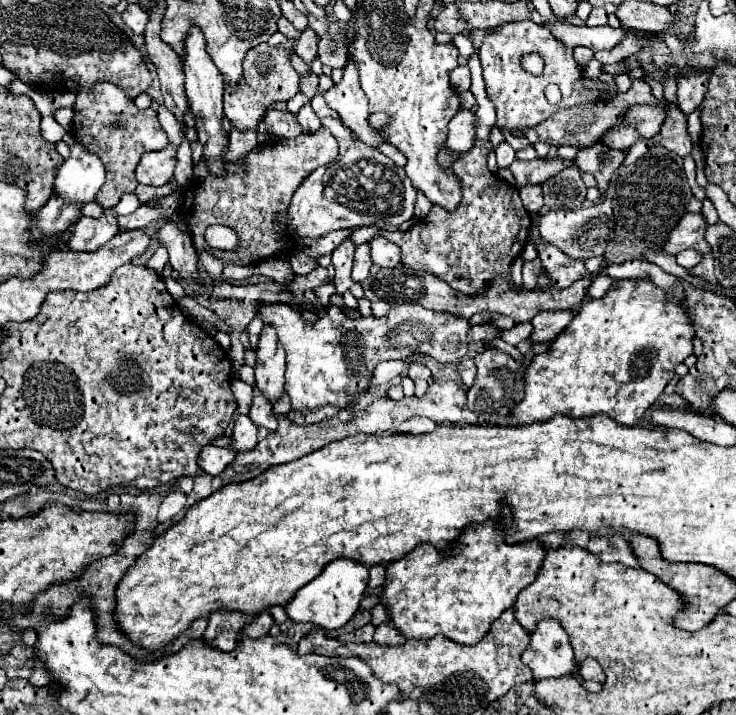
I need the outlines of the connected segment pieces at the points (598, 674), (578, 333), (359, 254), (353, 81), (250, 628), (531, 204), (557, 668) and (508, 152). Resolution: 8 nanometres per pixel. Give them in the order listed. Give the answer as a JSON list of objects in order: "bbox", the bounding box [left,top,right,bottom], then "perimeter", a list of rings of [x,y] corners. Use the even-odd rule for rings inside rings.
[{"bbox":[581,660,603,682],"perimeter":[[[585,660],[581,664],[581,676],[585,680],[593,680],[593,682],[603,682],[603,670],[599,668],[599,664],[595,660]]]},{"bbox":[509,280,695,426],"perimeter":[[[619,280],[619,284],[615,284],[615,288],[611,288],[611,292],[607,292],[607,296],[603,296],[601,300],[585,300],[581,310],[575,314],[575,318],[571,320],[571,324],[551,342],[549,350],[543,354],[533,356],[533,360],[529,362],[523,382],[525,382],[525,398],[513,406],[511,414],[509,414],[509,426],[523,426],[523,424],[531,424],[531,422],[545,422],[547,418],[553,418],[555,414],[563,414],[569,418],[587,418],[587,416],[595,416],[595,414],[605,414],[609,418],[613,418],[617,424],[623,426],[637,426],[645,414],[645,410],[659,398],[659,394],[663,392],[663,388],[667,386],[667,382],[675,376],[675,366],[679,362],[683,362],[689,354],[693,354],[693,344],[691,338],[695,336],[693,326],[689,322],[689,316],[681,310],[681,288],[675,288],[675,296],[669,298],[667,292],[663,292],[661,288],[657,288],[655,284],[651,284],[649,280]]]},{"bbox":[351,244,373,282],"perimeter":[[[361,244],[355,248],[355,262],[353,262],[353,270],[351,270],[351,278],[355,282],[361,282],[369,276],[369,268],[373,266],[371,256],[369,256],[369,248],[367,244]]]},{"bbox":[323,56,383,146],"perimeter":[[[349,56],[347,64],[343,68],[341,82],[333,84],[323,94],[323,98],[329,108],[339,112],[339,116],[343,118],[347,128],[351,128],[359,140],[367,142],[367,146],[377,146],[383,142],[383,138],[377,134],[377,130],[367,124],[367,118],[369,118],[367,96],[363,96],[363,90],[359,84],[359,68],[357,68],[353,56]]]},{"bbox":[241,610,273,638],"perimeter":[[[263,610],[263,612],[259,612],[259,614],[247,624],[247,628],[243,628],[241,632],[247,634],[247,636],[251,636],[251,638],[259,638],[259,636],[269,634],[271,626],[273,626],[273,616],[271,616],[267,610]]]},{"bbox":[519,185,544,214],"perimeter":[[[527,185],[524,189],[519,189],[519,195],[523,202],[523,206],[527,206],[527,211],[530,214],[538,213],[544,206],[543,194],[540,185]],[[522,192],[527,197],[527,200],[522,200]]]},{"bbox":[523,616,575,680],"perimeter":[[[547,616],[537,622],[529,646],[523,652],[523,664],[533,670],[537,680],[559,678],[575,672],[569,636],[559,620]]]},{"bbox":[495,142,515,168],"perimeter":[[[501,142],[499,146],[495,146],[495,154],[497,154],[499,168],[509,168],[509,164],[515,160],[515,150],[507,142]]]}]

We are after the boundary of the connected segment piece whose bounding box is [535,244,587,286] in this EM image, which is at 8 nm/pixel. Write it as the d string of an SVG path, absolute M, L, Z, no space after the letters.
M539 244L535 248L555 286L569 286L575 280L579 280L579 276L587 276L583 262L569 258L559 248L555 248L551 244Z

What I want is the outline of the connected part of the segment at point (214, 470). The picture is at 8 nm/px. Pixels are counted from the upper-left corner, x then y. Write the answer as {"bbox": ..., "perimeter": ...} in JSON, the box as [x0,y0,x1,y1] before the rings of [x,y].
{"bbox":[199,444,237,474],"perimeter":[[[209,444],[209,446],[201,448],[199,466],[207,474],[219,474],[219,472],[223,472],[223,468],[227,468],[227,464],[231,464],[231,460],[235,460],[235,456],[237,454],[231,448],[221,448],[221,446]]]}

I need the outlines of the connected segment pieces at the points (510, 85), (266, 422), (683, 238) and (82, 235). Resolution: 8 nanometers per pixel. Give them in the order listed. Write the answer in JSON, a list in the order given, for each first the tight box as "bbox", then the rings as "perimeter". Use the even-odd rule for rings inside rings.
[{"bbox":[479,20,605,134],"perimeter":[[[521,20],[521,22],[509,22],[495,28],[495,32],[487,34],[481,50],[479,50],[481,66],[483,66],[483,80],[489,100],[495,104],[497,110],[497,128],[507,130],[511,134],[523,132],[525,128],[531,128],[535,124],[541,124],[543,120],[551,118],[557,110],[571,108],[577,104],[597,104],[605,102],[603,92],[595,88],[577,86],[583,80],[583,68],[575,62],[571,48],[559,44],[547,28],[541,24],[535,24],[533,20]],[[529,52],[539,52],[545,58],[545,72],[539,78],[527,78],[529,74],[521,68],[519,58]],[[547,84],[557,84],[561,88],[561,102],[549,104],[543,90]]]},{"bbox":[249,386,277,430],"perimeter":[[[253,386],[253,404],[249,410],[249,418],[257,424],[257,426],[265,426],[267,430],[275,430],[277,428],[277,418],[273,412],[271,402],[261,394],[261,390],[257,386]]]},{"bbox":[665,214,707,254],"perimeter":[[[685,214],[677,228],[671,232],[667,244],[665,244],[665,252],[671,254],[679,254],[683,250],[697,250],[701,254],[707,254],[707,242],[703,238],[707,230],[707,220],[705,216],[699,214]]]},{"bbox":[65,210,119,252],"perimeter":[[[105,210],[101,218],[81,216],[75,224],[75,232],[65,244],[73,252],[91,252],[109,242],[119,232],[117,216],[113,210]]]}]

